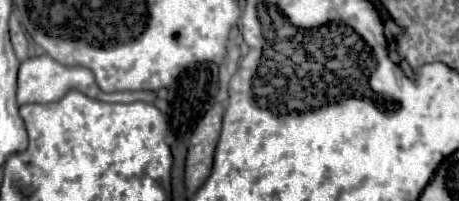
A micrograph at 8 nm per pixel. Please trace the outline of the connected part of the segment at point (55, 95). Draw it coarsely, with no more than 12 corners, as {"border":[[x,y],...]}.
{"border":[[43,54],[19,66],[17,102],[57,102],[69,90],[101,102],[153,102],[153,92],[101,92],[91,70]]}

